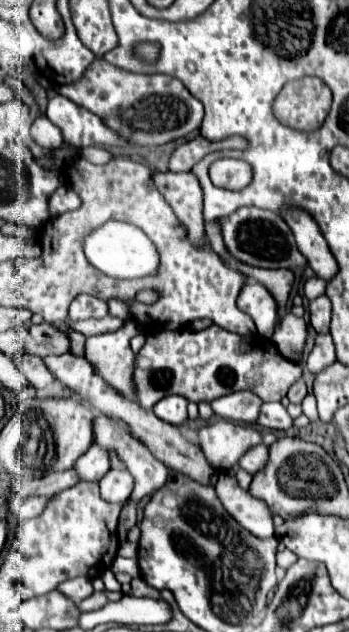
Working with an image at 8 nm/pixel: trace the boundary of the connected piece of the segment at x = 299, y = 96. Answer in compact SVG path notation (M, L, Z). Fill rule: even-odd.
M301 78L285 84L273 104L277 120L295 130L315 130L331 110L331 90L325 82Z

